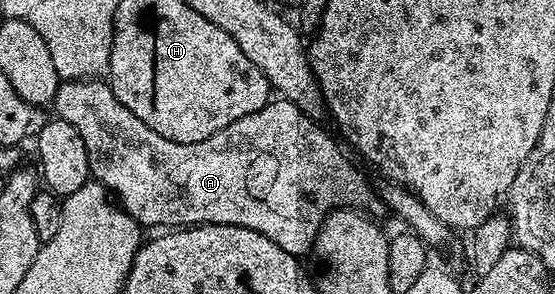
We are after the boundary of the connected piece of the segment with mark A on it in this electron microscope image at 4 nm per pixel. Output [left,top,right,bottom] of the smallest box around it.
[54,80,374,256]

